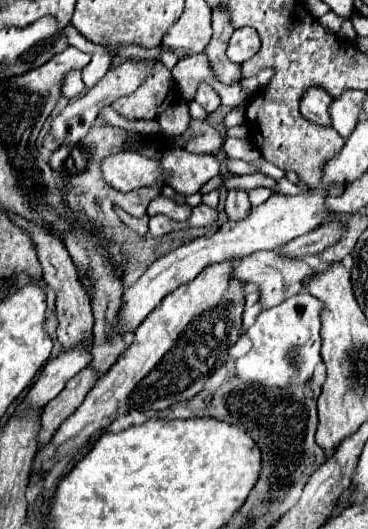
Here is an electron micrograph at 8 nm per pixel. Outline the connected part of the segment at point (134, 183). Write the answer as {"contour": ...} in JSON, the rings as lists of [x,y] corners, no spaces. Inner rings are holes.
{"contour":[[[176,147],[162,151],[158,159],[146,159],[138,151],[122,151],[102,161],[102,177],[108,185],[118,191],[130,191],[162,181],[164,185],[174,187],[174,191],[180,195],[194,195],[208,179],[220,173],[220,165],[222,163],[216,155],[196,155]]]}

